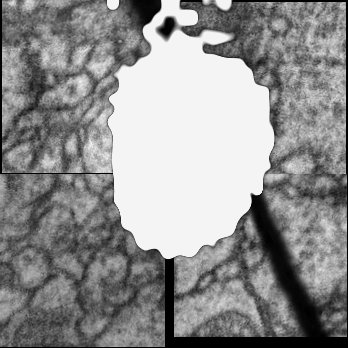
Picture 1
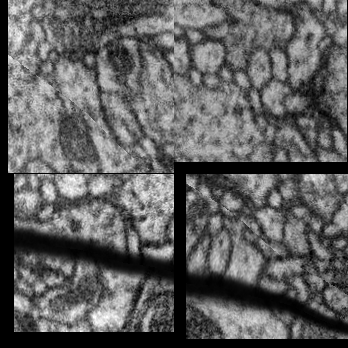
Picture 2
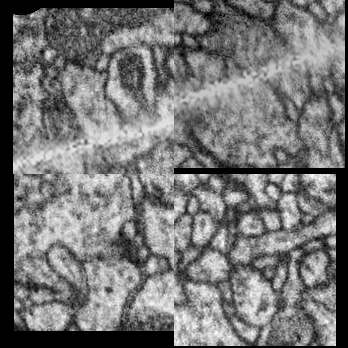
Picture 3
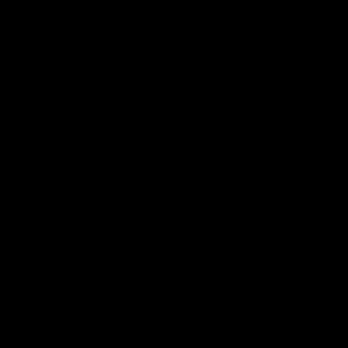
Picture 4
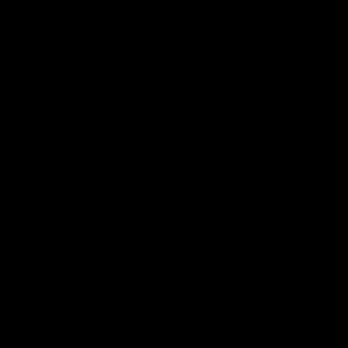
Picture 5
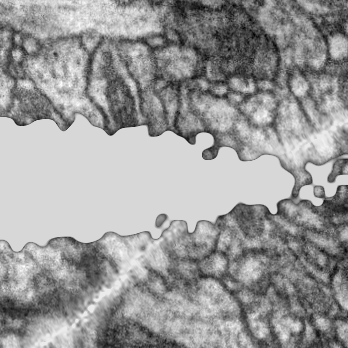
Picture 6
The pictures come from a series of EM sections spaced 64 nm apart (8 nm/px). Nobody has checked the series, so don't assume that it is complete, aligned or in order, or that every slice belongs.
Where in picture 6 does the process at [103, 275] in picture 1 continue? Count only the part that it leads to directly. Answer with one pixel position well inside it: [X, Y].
[287, 330]

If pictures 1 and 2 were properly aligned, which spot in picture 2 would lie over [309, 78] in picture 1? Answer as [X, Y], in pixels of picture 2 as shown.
[33, 85]

